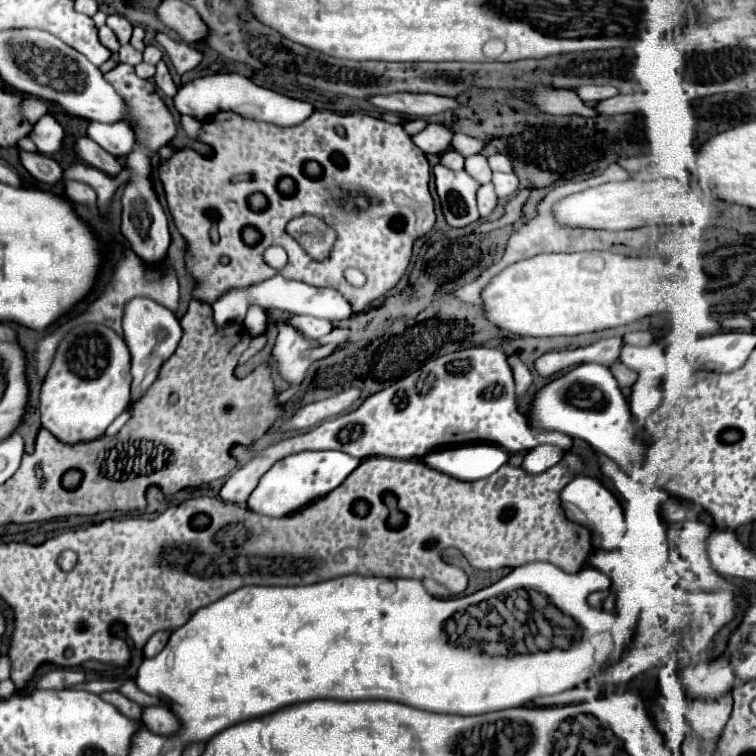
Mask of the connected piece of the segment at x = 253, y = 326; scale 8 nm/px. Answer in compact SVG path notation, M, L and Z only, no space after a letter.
M256 305L248 309L248 315L246 315L246 329L250 329L254 335L258 335L262 331L262 325L266 323L266 311L264 309L258 309Z

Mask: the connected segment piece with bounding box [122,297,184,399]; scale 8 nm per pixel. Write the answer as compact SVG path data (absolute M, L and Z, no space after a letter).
M134 297L124 307L124 319L122 319L124 339L128 343L130 355L132 355L132 399L138 399L146 393L146 389L154 383L162 363L174 353L182 335L184 335L180 321L172 311L158 305L156 301Z

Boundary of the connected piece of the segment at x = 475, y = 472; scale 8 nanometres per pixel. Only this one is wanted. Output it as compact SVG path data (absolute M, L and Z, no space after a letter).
M462 445L428 453L422 461L454 479L478 481L498 471L508 457L510 455L504 449L498 449L498 445Z

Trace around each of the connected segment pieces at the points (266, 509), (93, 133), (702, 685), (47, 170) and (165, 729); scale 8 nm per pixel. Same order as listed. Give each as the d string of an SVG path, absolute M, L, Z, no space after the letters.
M302 451L288 455L286 459L280 459L272 465L260 479L258 487L252 491L248 499L248 507L260 515L266 517L284 517L290 515L314 499L320 499L328 495L332 489L336 489L356 467L360 465L360 459L354 459L342 451Z
M90 121L88 137L94 139L102 149L106 149L114 157L120 157L132 151L134 133L130 125L126 125L126 121L116 121L116 123Z
M716 659L710 663L700 663L694 667L686 667L680 673L680 685L692 699L700 699L694 695L702 695L702 699L720 697L732 689L734 675L726 667L724 659Z
M20 151L20 159L24 169L38 181L44 185L56 185L62 179L62 167L60 163L50 157L50 155L36 155L34 153L26 153Z
M150 705L150 707L144 707L142 709L142 723L158 733L158 735L170 735L170 733L176 733L178 731L178 721L176 717L170 713L168 707L164 705Z

